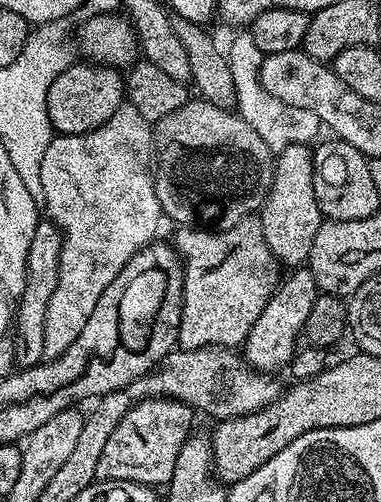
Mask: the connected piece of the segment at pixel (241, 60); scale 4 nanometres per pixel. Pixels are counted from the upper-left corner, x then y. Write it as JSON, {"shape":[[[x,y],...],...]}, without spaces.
{"shape":[[[248,31],[238,32],[241,33],[234,38],[230,48],[229,46],[227,48],[227,57],[233,73],[236,109],[239,115],[243,120],[249,122],[257,134],[261,135],[261,140],[273,152],[278,152],[289,145],[312,143],[311,140],[323,128],[317,114],[301,107],[289,106],[263,88],[263,84],[260,82],[260,68],[263,65],[265,54],[257,49]]]}

